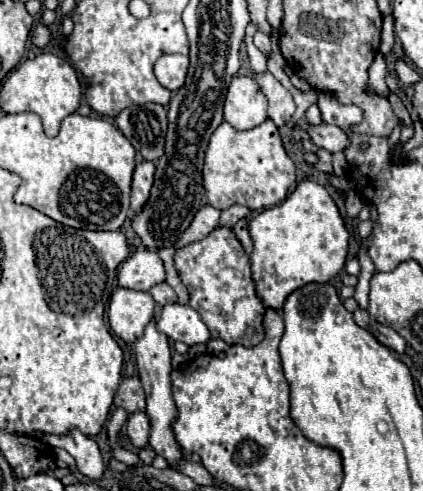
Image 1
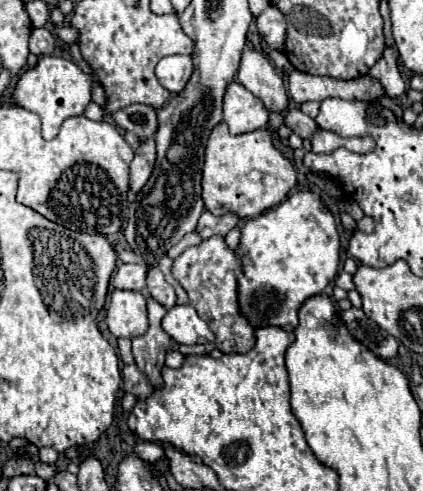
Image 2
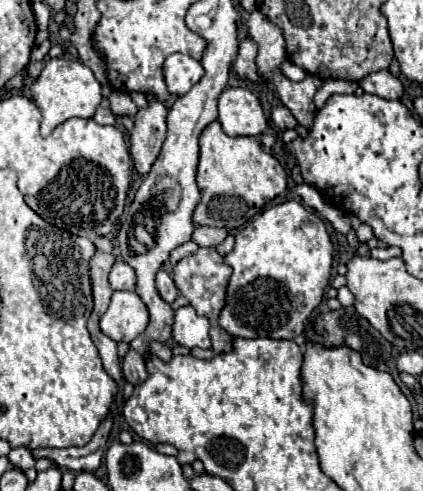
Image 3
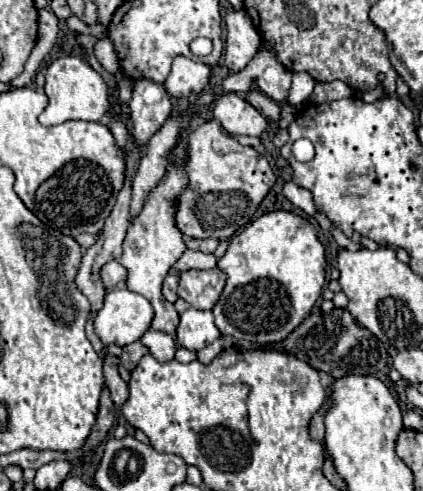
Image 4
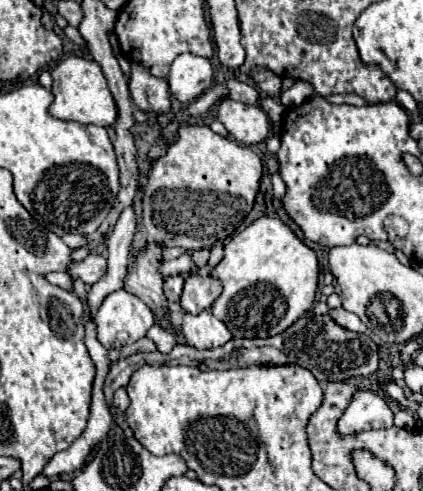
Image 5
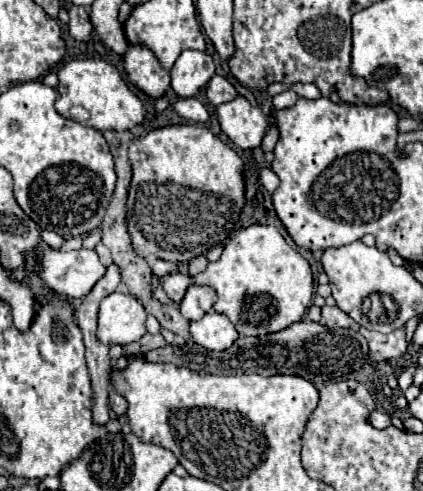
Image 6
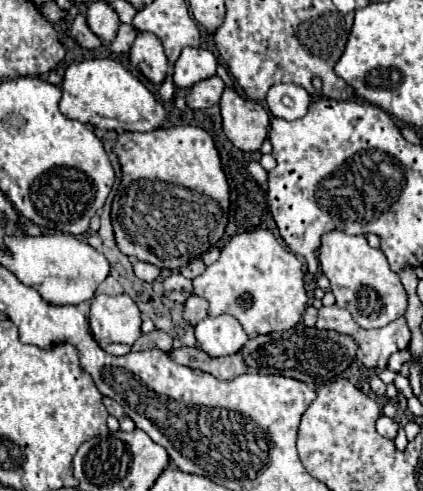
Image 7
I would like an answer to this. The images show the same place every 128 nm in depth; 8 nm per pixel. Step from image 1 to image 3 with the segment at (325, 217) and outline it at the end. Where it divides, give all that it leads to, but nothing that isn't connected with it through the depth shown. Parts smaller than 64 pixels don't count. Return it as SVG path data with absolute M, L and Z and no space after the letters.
M286 200L284 204L264 208L256 214L246 228L236 234L234 250L224 258L232 266L232 278L228 286L226 306L220 314L220 326L232 336L240 338L260 338L270 336L278 340L304 342L304 328L310 320L312 310L320 304L324 290L330 282L332 272L332 240L326 230L324 220L308 206L296 200Z

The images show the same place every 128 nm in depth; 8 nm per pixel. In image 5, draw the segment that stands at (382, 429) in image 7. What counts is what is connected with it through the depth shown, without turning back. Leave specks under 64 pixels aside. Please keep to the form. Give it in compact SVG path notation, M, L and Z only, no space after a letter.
M356 390L344 416L338 420L338 436L356 436L366 430L382 430L394 424L394 414L388 402L374 390Z

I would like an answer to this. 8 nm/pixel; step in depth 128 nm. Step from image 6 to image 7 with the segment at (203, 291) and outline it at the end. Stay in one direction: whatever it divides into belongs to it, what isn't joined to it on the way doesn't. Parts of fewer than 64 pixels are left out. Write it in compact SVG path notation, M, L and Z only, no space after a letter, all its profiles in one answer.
M192 294L184 304L184 320L190 322L192 326L196 326L206 316L208 316L208 302L204 298Z

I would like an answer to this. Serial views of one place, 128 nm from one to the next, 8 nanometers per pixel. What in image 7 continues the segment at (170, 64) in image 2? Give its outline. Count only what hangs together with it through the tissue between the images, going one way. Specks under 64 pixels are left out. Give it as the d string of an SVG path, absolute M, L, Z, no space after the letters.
M184 48L174 64L174 84L180 90L192 88L192 84L212 78L216 74L216 56L202 48Z

